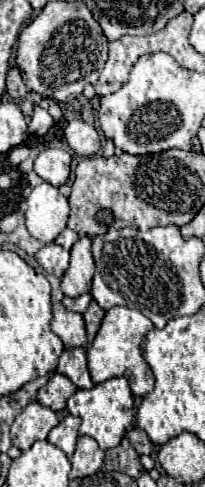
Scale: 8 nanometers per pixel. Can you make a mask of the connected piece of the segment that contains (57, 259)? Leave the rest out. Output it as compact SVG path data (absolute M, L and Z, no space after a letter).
M51 242L51 244L45 244L37 254L35 254L35 260L53 276L61 278L69 266L69 252L65 248L61 248L59 244Z

